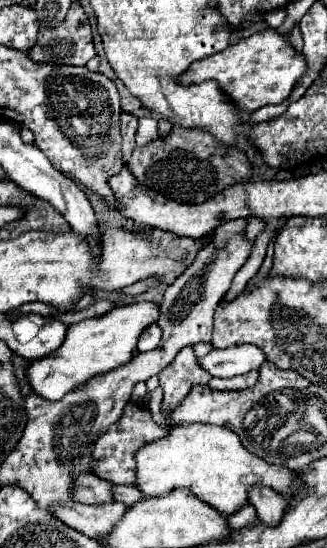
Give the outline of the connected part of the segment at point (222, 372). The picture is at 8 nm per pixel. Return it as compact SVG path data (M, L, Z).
M242 345L228 349L212 349L208 355L198 357L198 365L212 377L236 377L246 371L262 367L266 357L258 347Z

